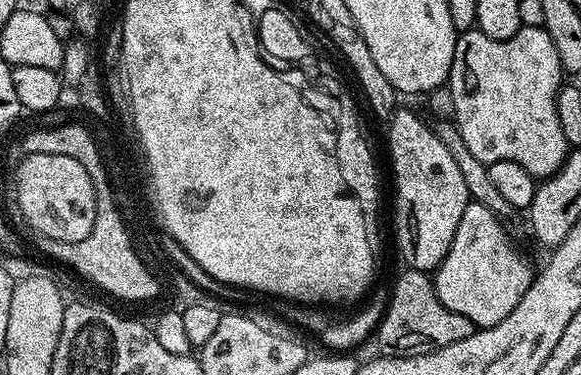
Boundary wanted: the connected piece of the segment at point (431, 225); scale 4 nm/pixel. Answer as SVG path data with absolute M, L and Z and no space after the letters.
M403 108L396 109L388 122L391 123L387 126L387 150L391 153L391 170L395 173L395 242L410 269L433 272L441 260L445 260L449 244L453 244L457 224L461 224L461 216L465 216L465 208L471 202L471 193L465 188L453 154L441 144L430 125L426 126L413 111Z

